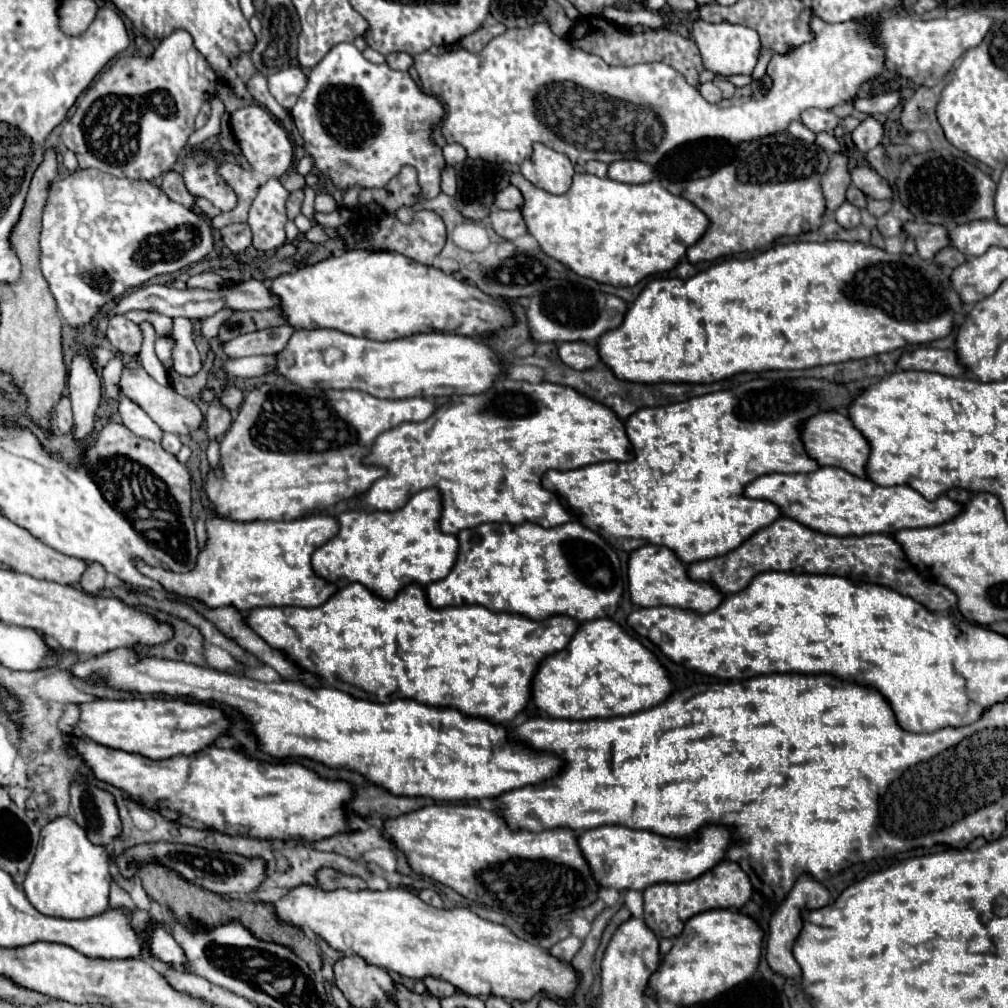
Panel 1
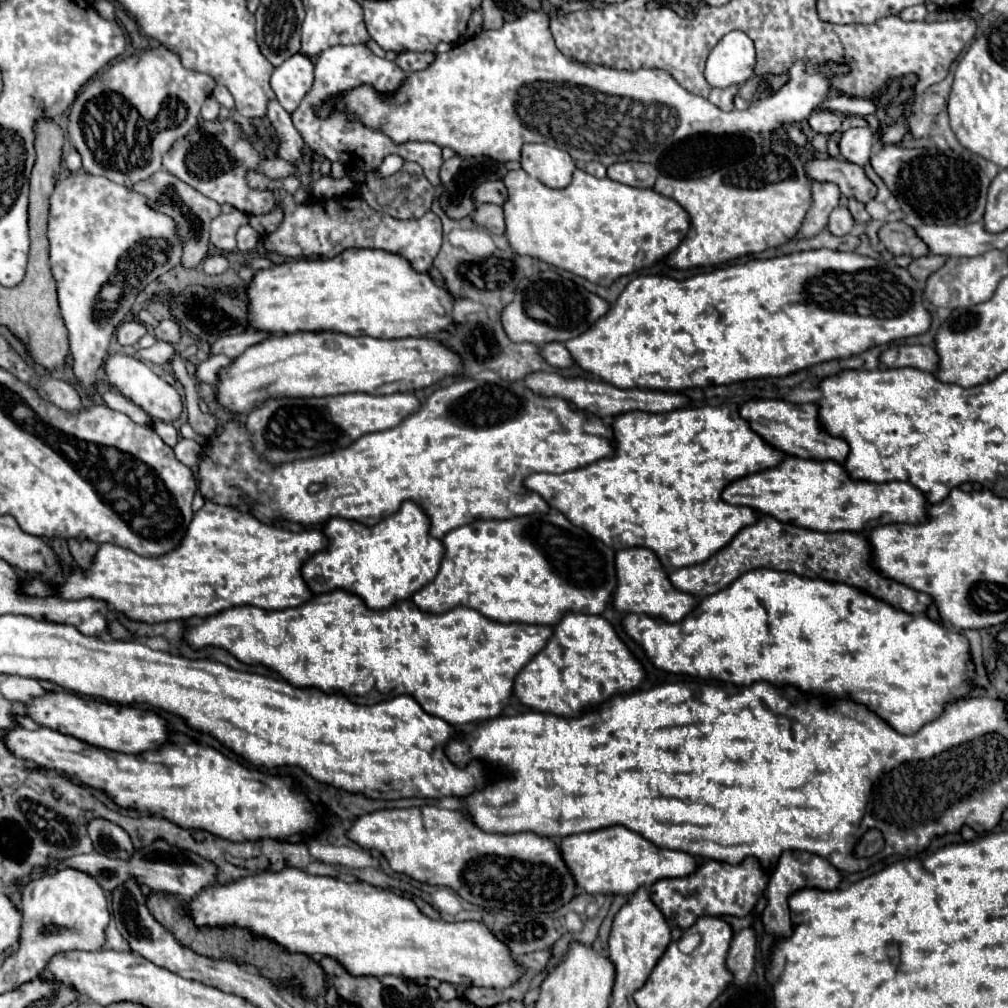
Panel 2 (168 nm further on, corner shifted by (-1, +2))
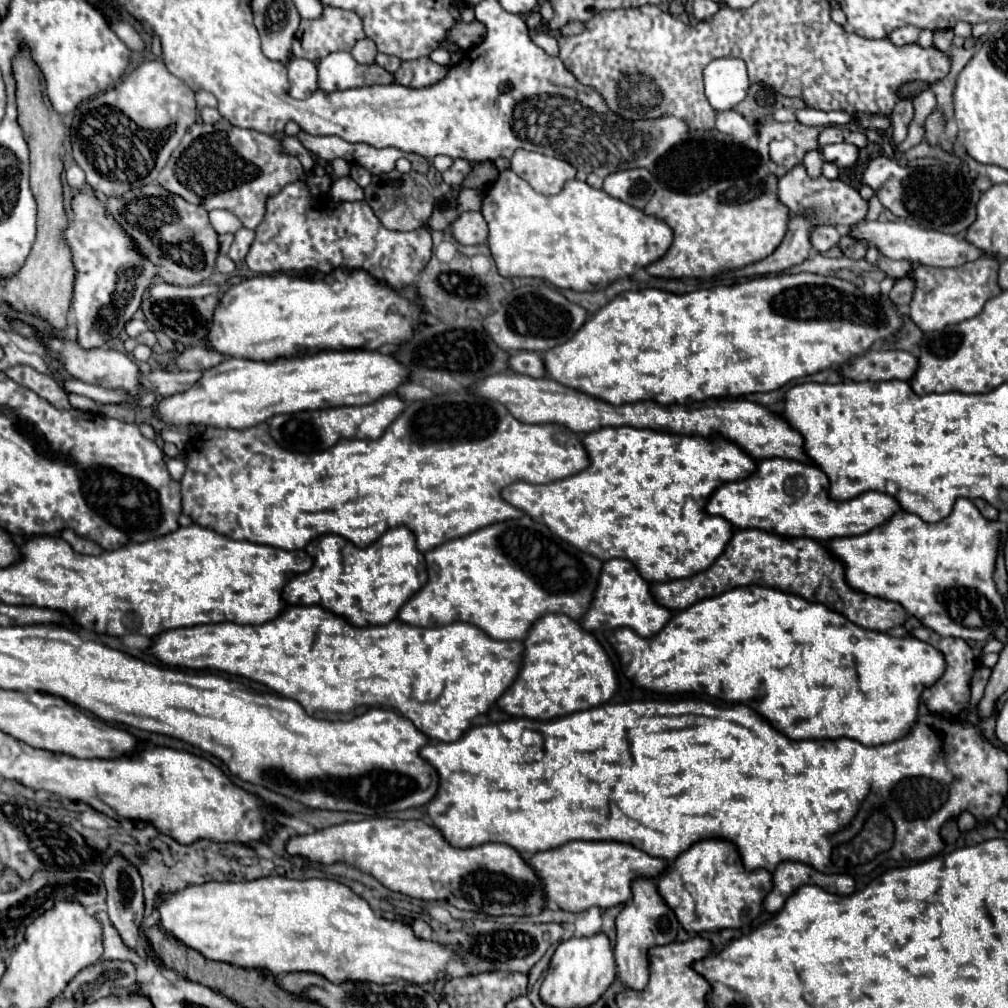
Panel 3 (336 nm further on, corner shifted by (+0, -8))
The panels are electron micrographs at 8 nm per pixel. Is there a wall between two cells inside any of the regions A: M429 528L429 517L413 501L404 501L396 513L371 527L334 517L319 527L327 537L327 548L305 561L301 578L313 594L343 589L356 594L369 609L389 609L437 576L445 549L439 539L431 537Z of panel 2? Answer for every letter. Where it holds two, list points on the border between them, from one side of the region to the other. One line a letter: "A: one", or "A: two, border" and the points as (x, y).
A: one

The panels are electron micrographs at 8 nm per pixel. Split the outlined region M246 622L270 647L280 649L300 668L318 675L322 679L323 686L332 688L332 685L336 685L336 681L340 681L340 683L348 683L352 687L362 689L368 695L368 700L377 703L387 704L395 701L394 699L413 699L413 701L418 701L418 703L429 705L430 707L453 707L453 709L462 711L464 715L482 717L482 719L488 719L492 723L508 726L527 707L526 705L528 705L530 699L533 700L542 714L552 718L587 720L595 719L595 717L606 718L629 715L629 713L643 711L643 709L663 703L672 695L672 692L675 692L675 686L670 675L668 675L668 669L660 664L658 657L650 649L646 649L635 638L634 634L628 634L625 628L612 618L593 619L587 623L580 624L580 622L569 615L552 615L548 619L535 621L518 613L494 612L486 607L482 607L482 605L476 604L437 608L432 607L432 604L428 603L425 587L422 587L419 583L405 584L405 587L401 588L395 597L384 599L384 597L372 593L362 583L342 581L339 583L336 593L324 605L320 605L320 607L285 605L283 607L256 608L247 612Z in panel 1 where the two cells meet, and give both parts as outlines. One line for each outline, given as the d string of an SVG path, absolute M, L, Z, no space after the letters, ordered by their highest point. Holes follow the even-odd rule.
M357 581L340 582L336 593L320 607L285 605L283 607L256 608L247 612L246 622L270 647L280 649L300 668L318 675L322 679L323 686L332 688L332 685L336 685L336 681L340 681L340 683L348 683L352 687L362 689L368 695L368 700L377 703L387 704L395 701L394 699L413 699L413 701L418 701L418 703L430 707L453 707L453 709L462 711L464 715L482 717L482 719L488 719L492 723L508 726L527 707L526 705L531 699L532 679L534 679L540 663L549 655L554 655L554 653L567 647L572 636L576 634L581 625L580 622L569 615L552 615L548 619L535 621L518 613L494 612L476 604L441 608L432 607L432 604L427 601L425 587L422 587L419 583L405 584L405 587L401 588L395 597L384 599L384 597L372 593L368 587L364 587L362 583L357 583Z
M612 618L581 623L568 646L546 657L534 679L531 699L542 714L556 719L595 719L643 711L663 703L675 686L658 657Z

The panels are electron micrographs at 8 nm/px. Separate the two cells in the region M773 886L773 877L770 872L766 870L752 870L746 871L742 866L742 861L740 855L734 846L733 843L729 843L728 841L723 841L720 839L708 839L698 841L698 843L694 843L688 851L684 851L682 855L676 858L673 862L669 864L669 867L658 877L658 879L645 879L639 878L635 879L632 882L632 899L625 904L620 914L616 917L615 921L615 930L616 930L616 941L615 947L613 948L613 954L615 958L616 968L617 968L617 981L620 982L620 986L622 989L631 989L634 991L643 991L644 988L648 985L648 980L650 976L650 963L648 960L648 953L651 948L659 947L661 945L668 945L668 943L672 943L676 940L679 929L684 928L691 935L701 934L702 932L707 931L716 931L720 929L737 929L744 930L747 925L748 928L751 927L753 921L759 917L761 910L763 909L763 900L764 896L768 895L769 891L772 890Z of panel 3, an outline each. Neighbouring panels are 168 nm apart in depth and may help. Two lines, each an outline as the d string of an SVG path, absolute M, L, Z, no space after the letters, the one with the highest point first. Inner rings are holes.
M708 839L694 843L655 879L657 891L682 928L691 935L720 929L751 927L763 909L764 896L772 890L773 877L766 870L746 871L733 843Z
M639 878L632 882L632 899L625 904L616 917L616 941L613 948L617 968L617 981L622 989L643 991L648 985L650 963L648 953L651 948L668 945L676 940L681 929L674 912L664 904L657 891L655 880Z

